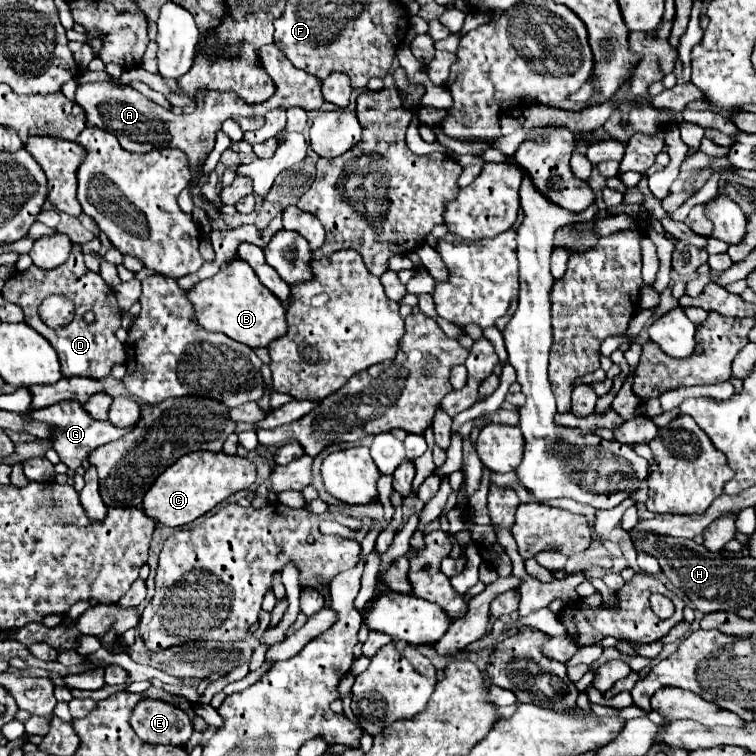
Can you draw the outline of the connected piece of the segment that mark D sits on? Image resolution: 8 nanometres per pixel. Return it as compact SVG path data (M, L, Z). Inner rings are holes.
M74 246L68 260L54 270L38 270L36 266L32 266L24 274L14 274L12 278L8 278L2 288L2 298L6 298L12 304L18 304L26 316L24 322L38 330L38 334L42 334L54 346L54 350L58 350L58 356L62 358L62 374L66 378L74 374L88 378L106 378L114 364L126 362L124 344L114 334L120 328L122 310L116 302L116 296L112 294L112 288L102 280L102 276L86 268L80 246ZM52 294L68 296L76 306L76 316L66 328L50 330L38 318L38 306L42 304L42 298ZM86 312L94 312L96 318L92 324L84 320Z

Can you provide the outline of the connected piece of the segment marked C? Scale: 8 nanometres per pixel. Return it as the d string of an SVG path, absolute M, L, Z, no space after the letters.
M192 452L178 458L166 472L158 476L158 482L154 482L154 486L150 486L146 492L142 510L156 522L178 528L204 516L234 492L250 488L254 480L256 466L248 458L228 456L224 452Z

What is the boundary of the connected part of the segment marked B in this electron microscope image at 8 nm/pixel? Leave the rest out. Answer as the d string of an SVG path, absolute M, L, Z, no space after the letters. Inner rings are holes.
M244 260L232 262L228 268L222 268L214 278L198 282L188 292L190 302L196 310L196 320L212 332L222 332L228 338L242 342L250 348L266 348L272 340L286 334L286 308L262 282Z

